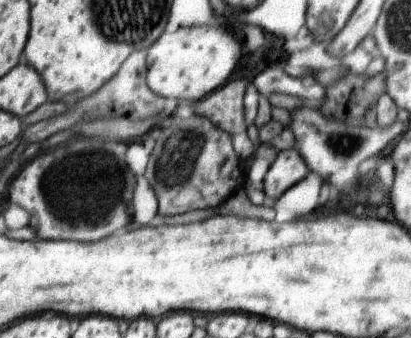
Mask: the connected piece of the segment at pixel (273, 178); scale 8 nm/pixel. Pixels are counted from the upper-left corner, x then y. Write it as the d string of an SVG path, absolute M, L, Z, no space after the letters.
M295 147L280 150L263 178L263 193L271 199L277 199L285 189L301 182L309 173L306 159Z

